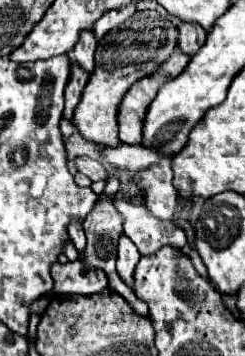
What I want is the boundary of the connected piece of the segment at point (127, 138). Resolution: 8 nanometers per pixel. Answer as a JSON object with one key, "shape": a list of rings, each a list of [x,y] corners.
{"shape":[[[156,72],[148,78],[140,78],[134,82],[120,106],[118,106],[118,138],[124,144],[140,144],[142,142],[142,120],[148,110],[148,104],[156,98],[158,88],[168,80],[166,74]]]}

